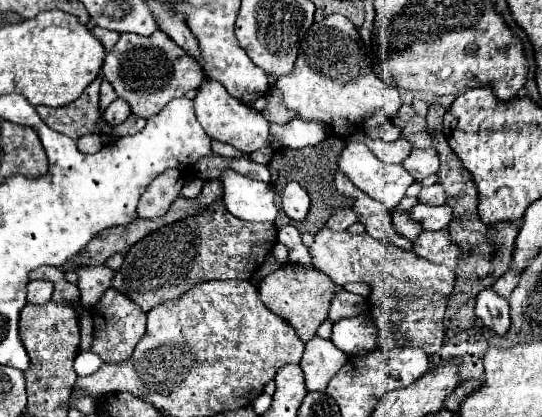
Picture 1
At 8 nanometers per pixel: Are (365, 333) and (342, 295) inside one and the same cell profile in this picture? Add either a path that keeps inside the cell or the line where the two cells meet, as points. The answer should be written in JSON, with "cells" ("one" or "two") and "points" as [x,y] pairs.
{"cells":"two","points":[[334,324],[341,321],[341,319],[350,319],[351,317],[358,317],[359,315],[370,313]]}

